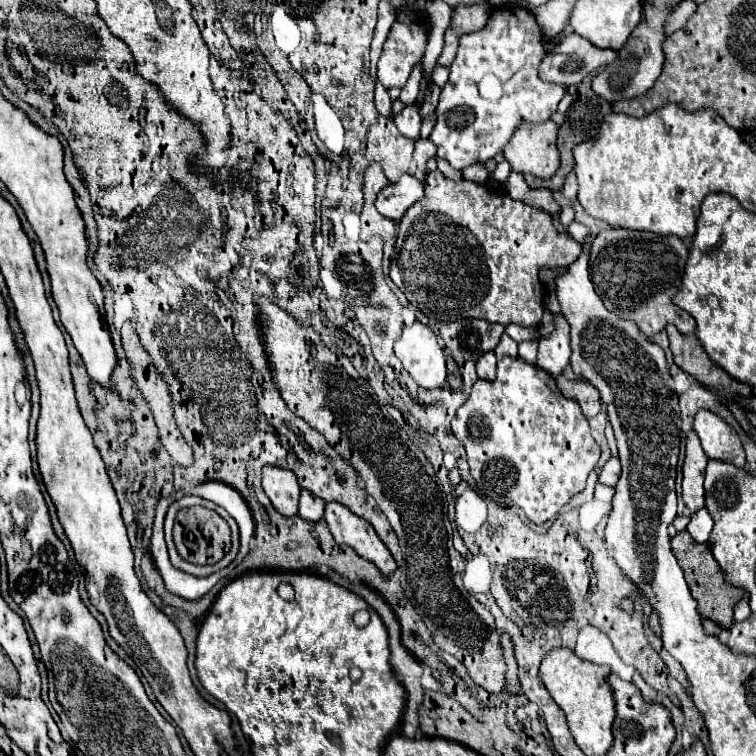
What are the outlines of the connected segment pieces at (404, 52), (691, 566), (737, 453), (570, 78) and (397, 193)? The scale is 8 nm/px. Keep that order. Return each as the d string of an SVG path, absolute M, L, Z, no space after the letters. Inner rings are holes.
M394 21L388 41L384 43L384 53L378 61L378 81L386 89L402 89L406 85L412 69L420 63L424 55L428 37L428 29L420 21Z
M680 531L678 535L672 537L672 551L674 551L674 555L676 555L676 559L678 559L678 563L684 571L684 577L686 577L686 583L690 587L692 597L698 601L698 613L704 619L712 619L720 627L728 629L734 623L732 609L744 597L744 591L726 581L724 573L720 571L720 565L714 561L714 557L710 553L710 547L702 545L702 543L696 543L690 537L688 531Z
M700 409L694 419L694 431L700 437L702 449L708 455L708 459L728 461L736 467L746 465L744 449L736 431L726 421L722 421L716 413L708 409Z
M572 33L544 57L540 65L540 77L560 85L580 85L586 75L602 65L612 63L614 59L616 51L598 49L590 41Z
M402 175L396 183L390 183L378 193L376 209L394 221L400 221L406 209L420 201L422 195L424 195L422 181L418 181L412 175Z

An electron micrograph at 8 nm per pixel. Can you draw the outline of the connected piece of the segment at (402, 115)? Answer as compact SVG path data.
M415 104L406 106L394 116L393 120L402 135L413 139L419 137L422 119L419 114L419 107Z

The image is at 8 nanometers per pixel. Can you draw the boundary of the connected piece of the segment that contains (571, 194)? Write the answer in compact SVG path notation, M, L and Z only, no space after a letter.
M570 173L570 175L566 177L564 185L562 185L562 195L574 203L574 201L576 201L576 193L578 193L578 181L576 181L574 173Z

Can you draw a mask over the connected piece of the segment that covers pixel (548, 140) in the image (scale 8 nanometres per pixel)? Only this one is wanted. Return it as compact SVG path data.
M546 121L542 125L520 125L514 137L504 147L504 157L514 171L550 179L560 167L560 153L556 147L560 125Z

